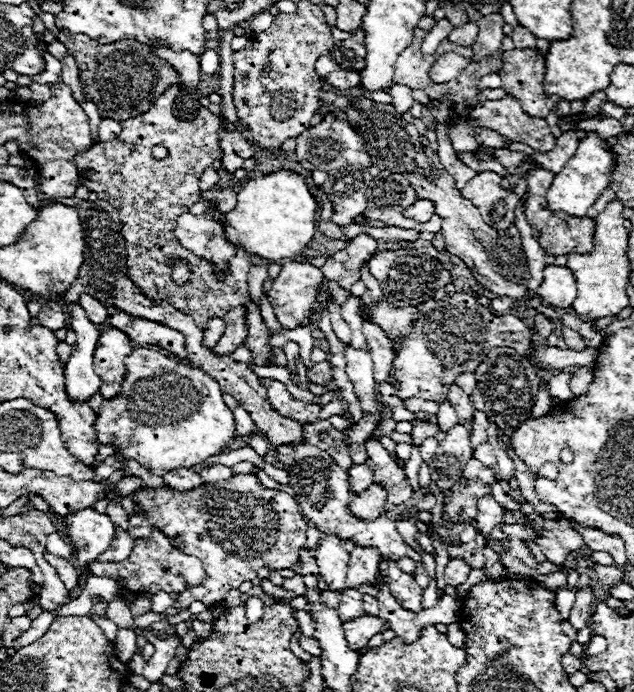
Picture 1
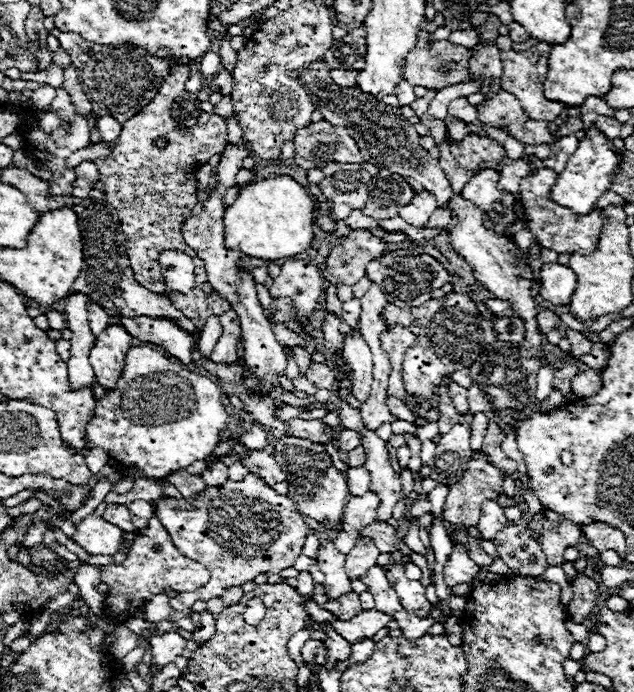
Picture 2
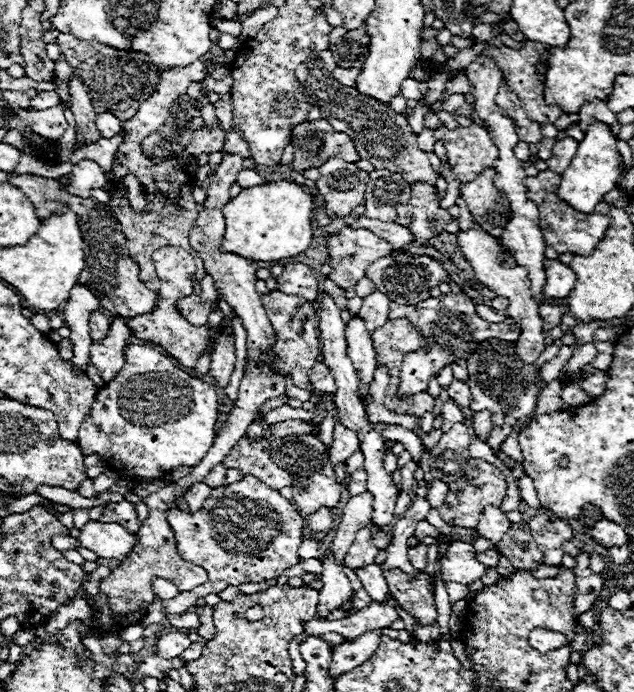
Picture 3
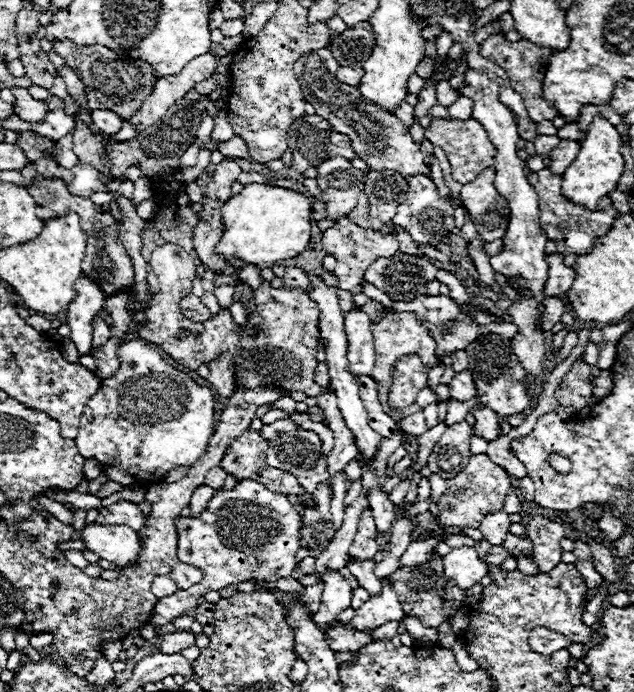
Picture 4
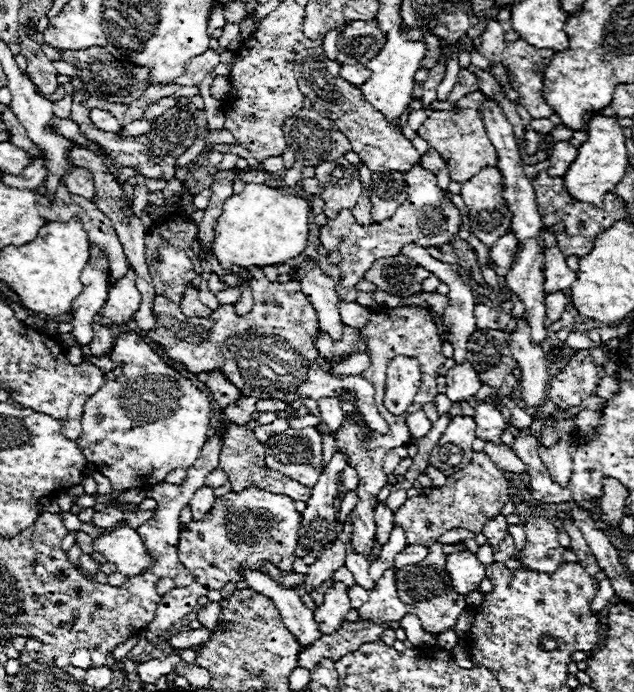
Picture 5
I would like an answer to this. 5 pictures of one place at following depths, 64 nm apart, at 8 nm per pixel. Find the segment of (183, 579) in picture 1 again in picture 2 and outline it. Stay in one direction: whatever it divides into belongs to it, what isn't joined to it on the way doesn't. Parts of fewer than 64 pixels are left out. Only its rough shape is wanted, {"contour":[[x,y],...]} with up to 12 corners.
{"contour":[[156,516],[122,564],[100,566],[106,616],[210,580]]}

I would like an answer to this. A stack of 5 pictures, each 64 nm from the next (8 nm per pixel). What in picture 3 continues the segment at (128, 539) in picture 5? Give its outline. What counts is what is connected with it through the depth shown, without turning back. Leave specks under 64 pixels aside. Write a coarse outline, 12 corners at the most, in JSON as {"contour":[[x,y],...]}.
{"contour":[[88,520],[80,546],[122,560],[136,538],[120,524]]}

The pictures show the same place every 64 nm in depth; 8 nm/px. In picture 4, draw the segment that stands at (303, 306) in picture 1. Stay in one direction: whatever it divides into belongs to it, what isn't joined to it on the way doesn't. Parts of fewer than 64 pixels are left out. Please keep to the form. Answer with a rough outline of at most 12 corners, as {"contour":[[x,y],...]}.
{"contour":[[286,266],[284,286],[312,290],[304,268]]}

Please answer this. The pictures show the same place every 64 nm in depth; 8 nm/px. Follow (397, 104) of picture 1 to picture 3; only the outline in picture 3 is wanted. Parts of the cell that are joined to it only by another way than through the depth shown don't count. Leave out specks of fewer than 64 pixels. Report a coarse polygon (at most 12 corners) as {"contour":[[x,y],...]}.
{"contour":[[406,78],[400,84],[404,100],[420,100],[418,82]]}

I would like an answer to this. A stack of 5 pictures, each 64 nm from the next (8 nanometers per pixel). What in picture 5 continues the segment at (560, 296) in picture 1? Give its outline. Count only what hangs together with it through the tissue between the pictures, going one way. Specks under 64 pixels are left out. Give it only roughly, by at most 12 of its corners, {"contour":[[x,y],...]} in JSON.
{"contour":[[544,250],[544,290],[562,292],[572,286],[576,272],[564,254]]}

